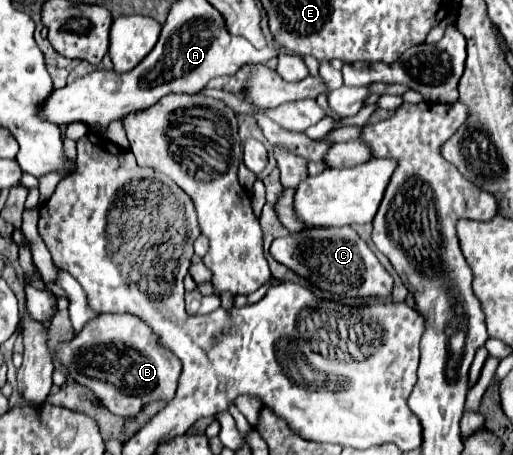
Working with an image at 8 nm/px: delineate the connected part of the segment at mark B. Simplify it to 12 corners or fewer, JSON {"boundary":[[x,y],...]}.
{"boundary":[[102,314],[60,360],[112,414],[174,398],[146,322]]}

